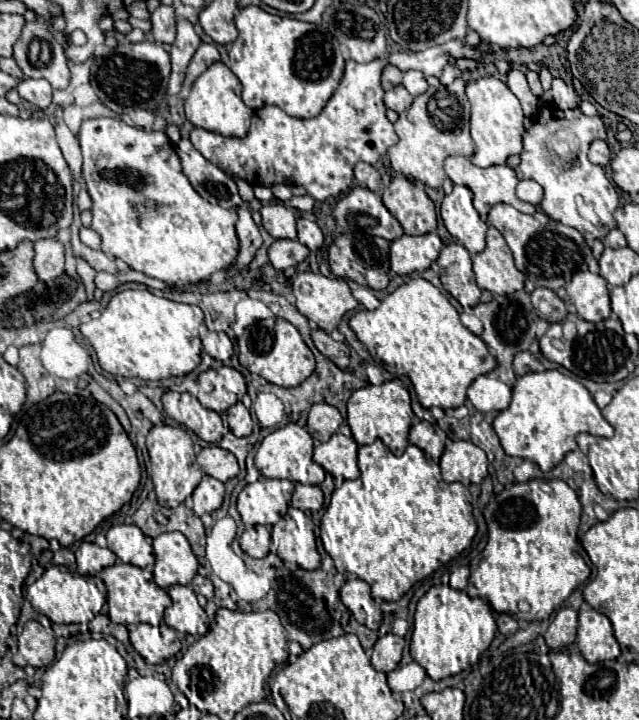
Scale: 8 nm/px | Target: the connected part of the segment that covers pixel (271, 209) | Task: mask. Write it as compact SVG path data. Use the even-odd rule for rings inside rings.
M270 202L260 208L260 214L262 226L272 238L296 240L296 210L280 202Z

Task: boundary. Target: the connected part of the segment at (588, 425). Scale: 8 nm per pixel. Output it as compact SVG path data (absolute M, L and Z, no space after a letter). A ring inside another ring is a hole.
M558 370L530 372L522 376L512 388L510 406L496 416L492 426L508 456L530 458L544 472L562 462L568 452L576 450L576 436L580 432L604 438L612 438L614 434L614 428L604 420L586 386Z

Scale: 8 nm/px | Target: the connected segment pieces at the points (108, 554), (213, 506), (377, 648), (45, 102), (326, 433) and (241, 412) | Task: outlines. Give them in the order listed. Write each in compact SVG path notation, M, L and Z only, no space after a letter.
M82 542L76 552L77 571L82 576L94 576L106 566L116 564L116 554L108 548L100 548L94 542Z
M204 474L202 482L196 486L194 494L192 494L192 500L194 500L194 514L196 516L202 516L206 512L214 512L222 506L222 500L224 500L224 484L208 474Z
M386 634L382 638L378 638L378 642L374 644L374 652L372 652L372 666L378 672L392 672L400 660L402 660L402 648L404 648L404 638L396 636L396 634Z
M24 78L18 84L18 92L24 100L28 100L30 104L34 104L36 108L48 108L52 102L52 86L48 80L32 80L32 78Z
M314 404L314 408L310 408L306 426L308 426L308 432L318 442L326 442L340 428L342 422L344 422L344 418L340 416L340 412L334 406L330 406L330 404Z
M236 402L228 412L228 426L230 430L242 438L242 436L250 436L252 434L252 418L250 418L250 410L244 408L242 402Z

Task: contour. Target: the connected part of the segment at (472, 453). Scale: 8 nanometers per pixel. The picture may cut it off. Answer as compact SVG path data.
M448 440L440 458L440 468L446 482L460 482L464 486L470 486L480 484L486 478L488 460L484 450L476 444L464 440Z

